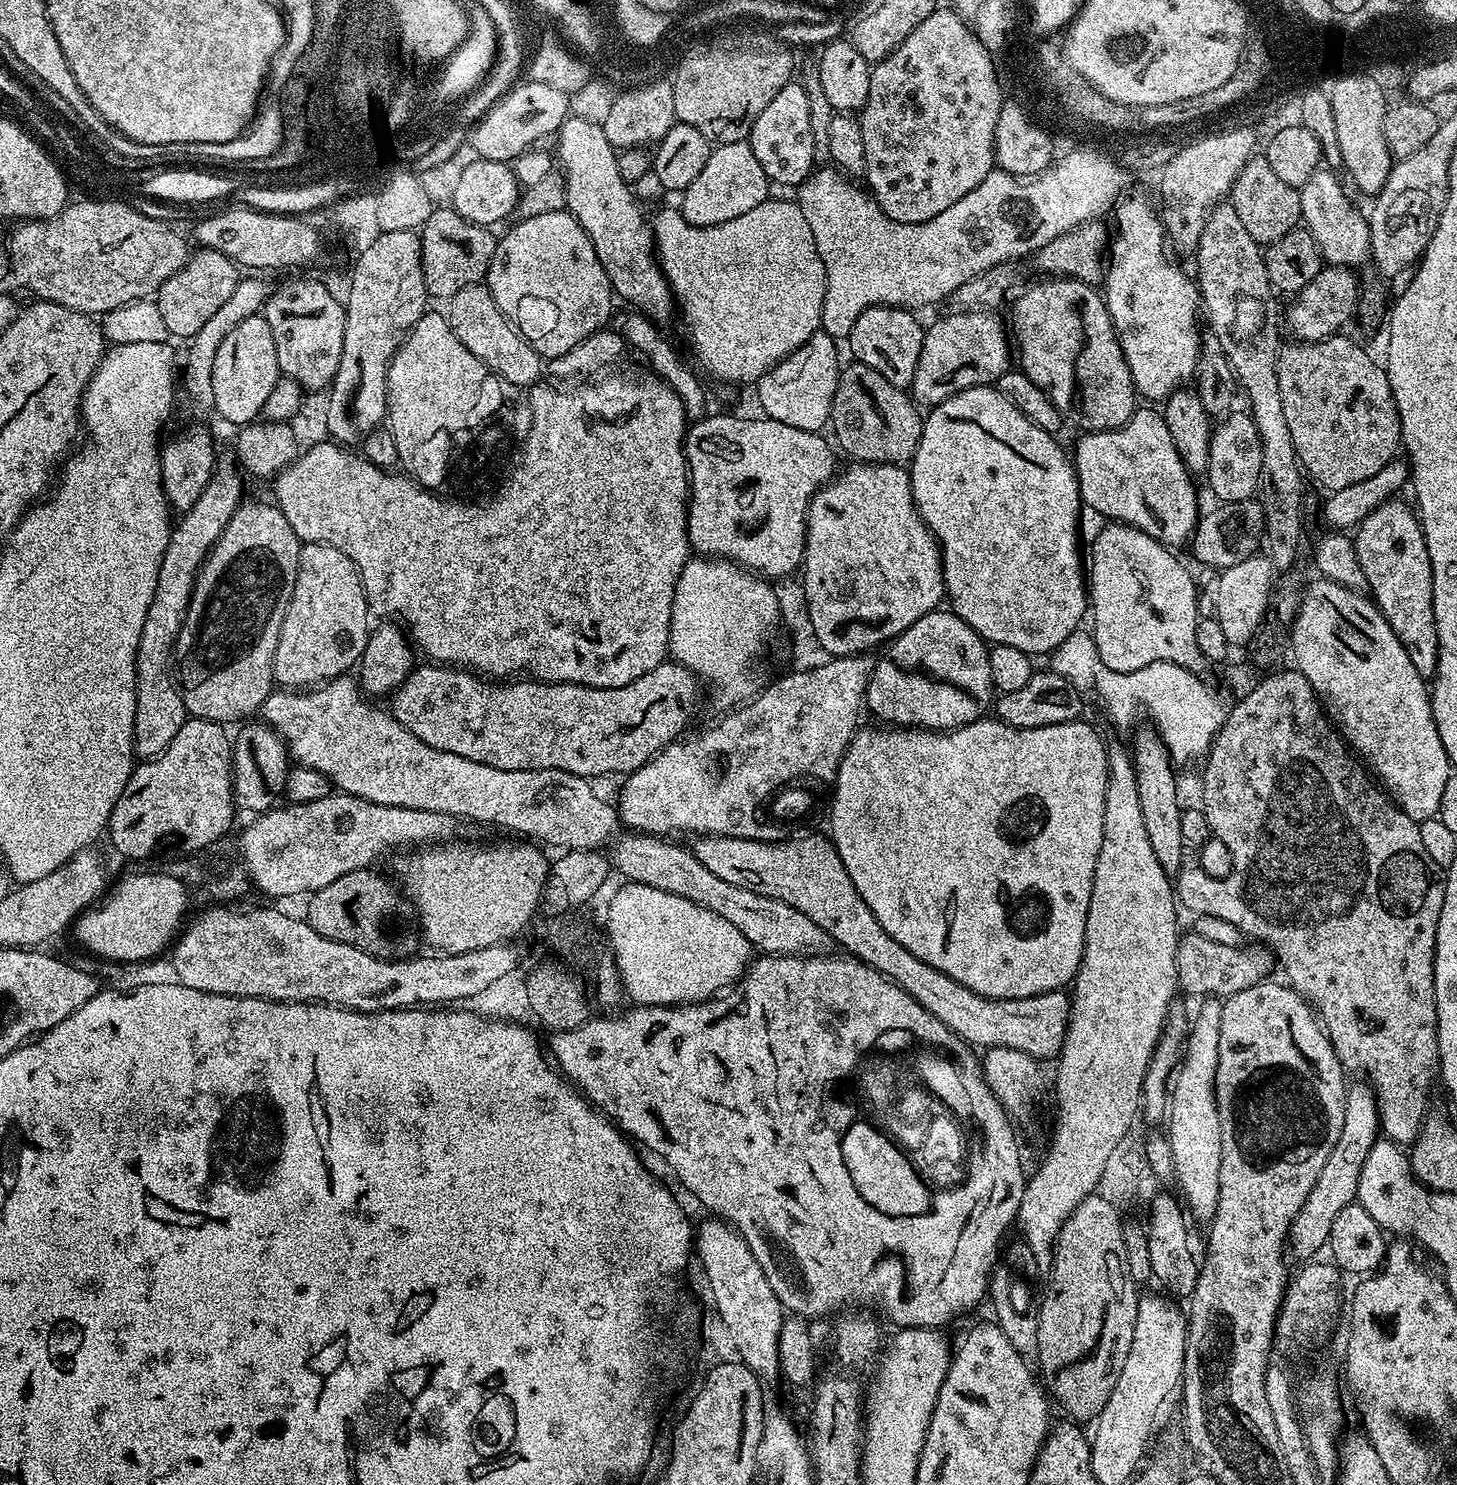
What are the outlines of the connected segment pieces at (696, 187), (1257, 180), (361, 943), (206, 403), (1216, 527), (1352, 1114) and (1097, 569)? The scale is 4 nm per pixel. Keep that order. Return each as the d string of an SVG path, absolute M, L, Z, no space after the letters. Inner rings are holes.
M747 140L718 144L711 149L706 166L690 182L682 195L678 210L694 226L718 226L730 222L749 210L754 210L762 201L769 199L770 181L766 170L754 158L754 150Z
M1252 158L1242 166L1230 193L1232 209L1238 214L1242 226L1246 226L1250 238L1254 238L1261 246L1278 242L1278 238L1298 227L1301 223L1299 198L1298 189L1282 182L1282 178L1274 174L1267 158Z
M367 867L342 874L330 886L311 893L307 897L308 925L334 942L349 944L381 960L415 957L418 936L411 932L412 924L404 917L413 915L412 902L395 883L372 871L376 870Z
M241 279L237 284L234 294L230 294L230 299L214 313L212 317L202 326L202 330L198 330L198 334L194 334L188 341L188 357L182 360L182 392L188 395L188 400L196 408L212 408L214 402L214 386L212 379L214 378L214 358L218 355L218 346L222 346L222 338L226 338L226 334L230 334L230 330L234 330L234 326L238 326L238 322L242 322L246 318L257 315L263 309L264 303L268 301L270 295L270 287L264 280L248 280Z
M1259 499L1243 500L1237 504L1215 505L1208 513L1201 515L1196 522L1196 530L1190 537L1192 556L1208 568L1223 570L1238 566L1246 558L1257 555L1262 548L1264 536L1264 505Z
M1361 1082L1347 1089L1344 1098L1344 1121L1342 1134L1338 1142L1334 1142L1334 1150L1330 1150L1330 1158L1326 1158L1326 1166L1322 1166L1322 1174L1318 1174L1318 1182L1314 1182L1314 1190L1306 1198L1300 1208L1290 1230L1287 1247L1290 1256L1299 1262L1308 1262L1317 1254L1320 1247L1329 1243L1334 1226L1334 1218L1346 1210L1356 1199L1358 1178L1362 1174L1362 1166L1366 1166L1366 1158L1376 1145L1381 1135L1380 1115L1376 1105L1376 1093L1367 1083Z
M1119 522L1105 523L1105 528L1096 536L1096 541L1092 544L1092 572L1090 568L1090 620L1092 616L1092 626L1090 633L1093 642L1097 646L1097 652L1101 656L1101 661L1110 671L1130 672L1138 671L1140 667L1148 666L1152 662L1172 662L1178 666L1186 667L1191 672L1199 673L1200 667L1206 664L1203 654L1198 650L1196 641L1196 584L1192 581L1190 573L1184 569L1184 564L1175 556L1175 551L1169 550L1165 545L1159 544L1150 534L1146 534L1142 529L1136 528L1133 524L1122 524Z

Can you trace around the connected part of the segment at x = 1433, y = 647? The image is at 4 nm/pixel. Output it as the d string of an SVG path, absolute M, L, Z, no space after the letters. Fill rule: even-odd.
M1400 498L1379 504L1365 520L1360 521L1354 532L1354 543L1371 599L1386 622L1390 622L1406 654L1410 654L1414 670L1418 670L1422 677L1432 678L1436 675L1440 650L1432 601L1432 567L1424 541L1423 523L1413 505L1408 504L1403 504Z

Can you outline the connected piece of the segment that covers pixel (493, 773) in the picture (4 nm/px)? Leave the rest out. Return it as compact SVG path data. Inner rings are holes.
M345 674L337 676L334 680L329 680L323 686L317 686L311 690L274 690L266 698L262 707L262 720L269 728L273 728L275 732L284 739L284 743L288 745L288 754L293 761L296 760L304 768L309 768L312 772L317 772L320 776L325 776L330 783L333 784L333 789L339 790L341 793L357 796L363 800L369 800L375 804L385 804L386 806L394 806L395 808L413 808L414 810L430 810L431 812L441 812L447 816L455 816L461 821L477 820L480 824L493 824L496 828L509 828L512 832L521 832L521 837L531 838L533 841L539 842L541 845L553 844L556 850L571 850L573 848L581 848L582 850L590 850L591 852L597 850L606 850L606 855L610 861L611 867L616 868L624 875L625 881L634 884L645 884L646 886L654 886L658 890L666 890L670 894L678 894L682 898L686 898L690 902L694 902L698 906L702 906L706 910L710 910L714 914L718 914L722 918L726 918L726 922L731 922L733 926L738 926L738 930L742 930L742 934L748 943L752 945L753 949L759 950L761 953L772 956L794 956L797 954L812 954L817 950L828 950L833 947L834 942L827 936L818 926L814 926L814 922L810 922L810 918L806 918L806 914L802 914L798 910L794 910L794 906L786 906L786 902L778 902L778 898L766 898L766 894L754 894L754 890L742 890L742 886L730 886L730 882L722 882L722 878L717 878L716 875L710 874L710 870L706 870L706 866L702 866L702 862L698 862L698 858L687 847L684 848L680 844L671 844L671 839L661 838L659 835L645 835L642 832L633 830L625 830L622 827L620 817L617 809L607 804L594 789L591 788L589 781L583 776L575 776L566 770L498 770L494 766L486 766L482 762L474 762L470 758L462 758L455 756L449 752L438 750L434 746L424 744L414 734L410 734L410 730L406 730L406 726L399 724L392 716L391 711L380 708L375 708L371 699L366 698L359 683L351 675Z

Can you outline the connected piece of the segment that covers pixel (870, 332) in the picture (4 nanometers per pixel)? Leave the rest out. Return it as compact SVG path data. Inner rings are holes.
M875 304L872 308L863 308L846 338L846 344L852 347L852 352L859 363L870 366L886 378L886 382L894 382L894 386L907 389L914 378L914 370L918 366L918 358L922 354L922 342L925 329L915 320L913 313L906 308L887 308L884 304Z

